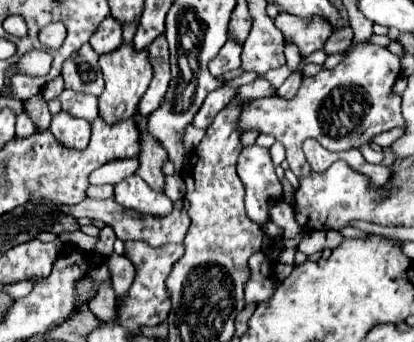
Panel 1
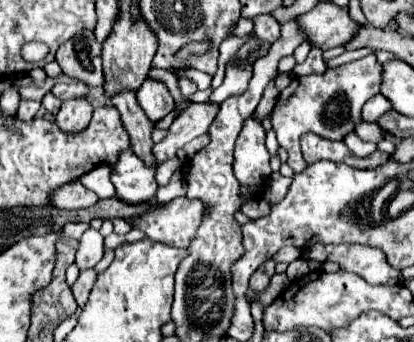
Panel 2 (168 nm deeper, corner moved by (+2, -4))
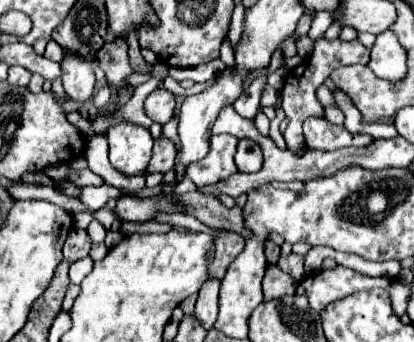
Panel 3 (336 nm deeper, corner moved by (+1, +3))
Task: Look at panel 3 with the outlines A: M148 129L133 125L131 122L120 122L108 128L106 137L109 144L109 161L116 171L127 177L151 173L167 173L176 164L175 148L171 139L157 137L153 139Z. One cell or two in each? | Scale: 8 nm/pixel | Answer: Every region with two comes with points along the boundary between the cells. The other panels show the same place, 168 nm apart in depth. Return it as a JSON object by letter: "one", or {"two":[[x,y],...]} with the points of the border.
{"A":{"two":[[154,139],[151,158],[146,169],[147,173]]}}

